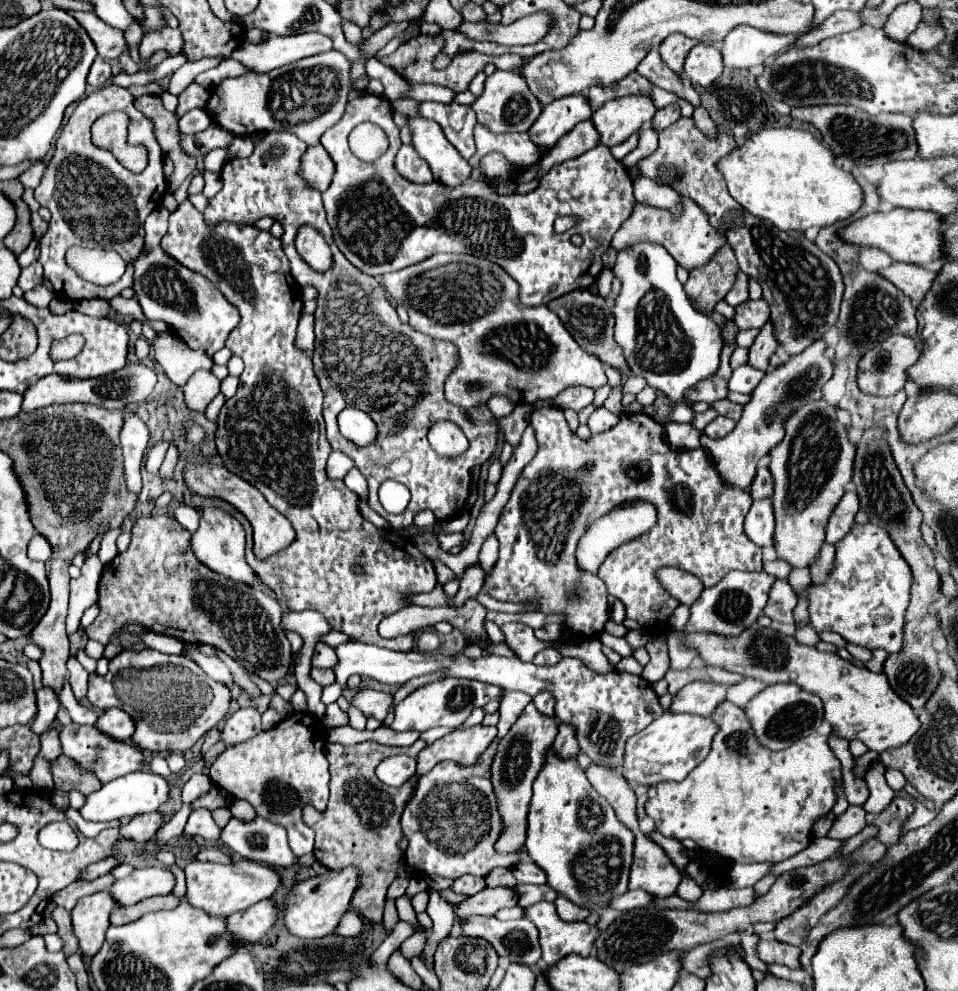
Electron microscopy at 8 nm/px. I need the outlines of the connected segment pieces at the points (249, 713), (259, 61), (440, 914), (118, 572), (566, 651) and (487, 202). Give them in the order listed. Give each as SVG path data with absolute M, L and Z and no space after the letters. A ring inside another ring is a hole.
M240 708L228 718L222 730L222 742L226 746L236 746L254 738L258 732L262 732L260 712L256 708Z
M302 34L302 36L270 36L266 44L240 44L232 56L254 72L268 72L278 66L332 50L332 38L326 34Z
M428 890L430 894L430 902L428 902L428 908L426 908L426 914L432 918L434 922L434 928L432 928L432 934L426 942L426 948L424 948L424 956L428 960L428 970L432 970L432 956L434 956L434 950L436 950L436 944L450 934L452 930L452 924L454 924L454 910L452 910L452 904L448 900L444 900L440 896L438 890Z
M152 514L138 518L132 528L130 548L104 566L98 586L98 602L96 602L100 612L96 620L86 628L86 636L102 644L108 644L110 636L120 626L124 626L126 622L138 622L146 630L166 634L182 642L192 642L192 644L208 642L210 646L238 660L246 670L262 676L266 682L276 684L280 678L288 674L292 662L290 642L280 626L282 606L274 598L266 596L262 590L256 590L246 584L238 584L234 580L226 580L224 576L214 576L214 572L210 572L206 566L202 566L196 560L190 544L192 538L188 534L190 532L182 528L178 520L172 520L172 516L166 514Z
M600 640L584 642L582 646L560 646L558 652L562 652L562 656L580 658L588 668L592 668L596 672L610 672L612 670L608 658L602 654L602 642Z
M362 94L350 100L342 120L334 124L326 134L322 134L320 144L326 148L326 152L330 154L336 166L330 188L322 192L328 224L332 228L336 246L356 268L360 268L370 276L380 278L388 272L396 272L406 266L418 264L438 252L468 252L500 264L520 284L520 300L526 306L548 304L550 300L564 296L572 290L592 286L598 274L602 272L602 262L600 262L602 252L610 246L610 240L614 232L620 228L620 224L626 218L630 218L636 202L632 196L632 180L628 176L628 170L622 168L622 164L614 160L614 156L610 156L610 150L606 146L596 146L574 160L566 160L554 166L540 180L538 188L526 196L494 194L484 182L474 182L472 178L458 188L446 188L438 182L414 184L402 178L394 168L394 158L398 154L398 146L402 144L400 128L392 118L390 102L384 96L374 96L374 94ZM362 120L376 122L390 140L388 152L380 156L378 162L362 162L348 148L346 138L350 130ZM558 216L578 216L580 222L566 234L556 234L554 220ZM572 234L580 234L584 238L584 244L580 248L572 246L570 242Z

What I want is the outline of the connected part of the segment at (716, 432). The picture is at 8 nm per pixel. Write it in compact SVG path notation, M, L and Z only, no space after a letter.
M718 416L718 418L714 418L714 420L704 428L704 434L706 434L708 438L724 438L724 436L728 436L728 434L734 430L734 426L736 426L734 420L730 420L730 418L726 418L726 416Z

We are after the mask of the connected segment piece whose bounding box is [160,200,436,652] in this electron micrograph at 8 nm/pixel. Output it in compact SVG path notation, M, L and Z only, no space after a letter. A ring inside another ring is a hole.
M184 200L184 202L176 208L176 212L170 214L170 226L168 226L168 232L164 234L160 246L162 246L162 250L164 250L172 260L176 260L176 262L184 264L186 268L190 268L190 270L194 270L194 272L206 276L206 278L228 298L228 302L234 304L234 306L238 308L238 312L240 312L240 316L242 316L240 324L238 324L238 326L232 330L232 334L228 336L226 348L230 348L234 356L240 356L240 358L244 360L246 368L244 368L244 372L242 372L242 376L240 376L238 392L236 392L230 400L226 400L226 404L224 404L222 410L220 410L220 416L218 416L218 432L216 432L218 454L220 454L220 458L222 458L222 464L224 464L230 472L238 474L240 478L244 478L246 482L250 482L252 486L256 486L256 488L264 494L264 498L268 500L268 504L274 506L280 514L284 514L284 516L292 522L292 526L294 526L294 530L296 530L296 538L294 538L294 542L290 544L290 548L280 550L280 552L276 552L274 556L270 556L270 558L266 558L266 560L258 560L258 558L252 554L252 550L246 550L245 558L248 560L248 564L250 564L252 570L258 574L258 578L278 596L278 600L280 600L282 604L286 604L290 610L296 610L296 612L300 612L300 610L316 610L316 612L320 612L320 614L328 620L328 624L332 626L332 630L340 630L340 632L348 634L352 642L376 644L376 646L382 646L382 648L388 648L388 650L398 650L398 652L410 652L410 650L414 650L416 636L414 636L414 638L392 638L392 640L386 640L386 638L382 638L382 636L378 634L378 624L382 622L382 618L386 618L386 616L398 612L400 608L410 606L410 602L408 602L410 596L420 594L420 592L432 592L432 588L436 586L436 572L434 572L434 566L432 566L430 558L426 558L410 540L402 538L402 536L396 534L394 530L390 530L390 532L388 532L388 530L378 530L372 522L364 520L362 514L360 514L360 510L358 510L358 496L356 496L352 490L348 490L346 484L344 484L342 480L328 480L328 476L326 476L326 470L324 470L324 468L326 468L326 460L328 460L332 448L330 448L330 444L328 444L328 440L326 440L324 418L322 418L322 398L324 398L324 396L322 396L322 390L320 390L320 386L318 386L318 380L316 380L316 376L314 376L314 372L312 372L312 358L306 356L306 354L296 354L296 348L294 348L296 326L298 326L298 320L300 320L300 314L302 314L302 290L298 288L296 280L290 276L290 264L288 264L286 254L284 254L284 250L282 250L280 238L274 238L270 232L258 230L256 226L250 226L250 224L234 224L234 222L226 222L226 220L222 220L222 222L218 222L218 224L210 224L210 222L206 222L204 214L198 212L198 210L192 206L190 200ZM356 566L362 566L362 574L356 574L356 572L354 572Z

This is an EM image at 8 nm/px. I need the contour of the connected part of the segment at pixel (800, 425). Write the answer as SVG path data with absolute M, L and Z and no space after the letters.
M816 400L814 404L804 404L790 416L786 422L784 440L772 448L770 452L770 472L774 476L774 514L776 514L776 532L774 532L774 548L780 560L786 560L792 568L810 568L820 554L826 536L826 524L842 494L846 492L846 484L852 478L856 448L846 438L846 428L836 420L836 408L828 406L824 400Z

